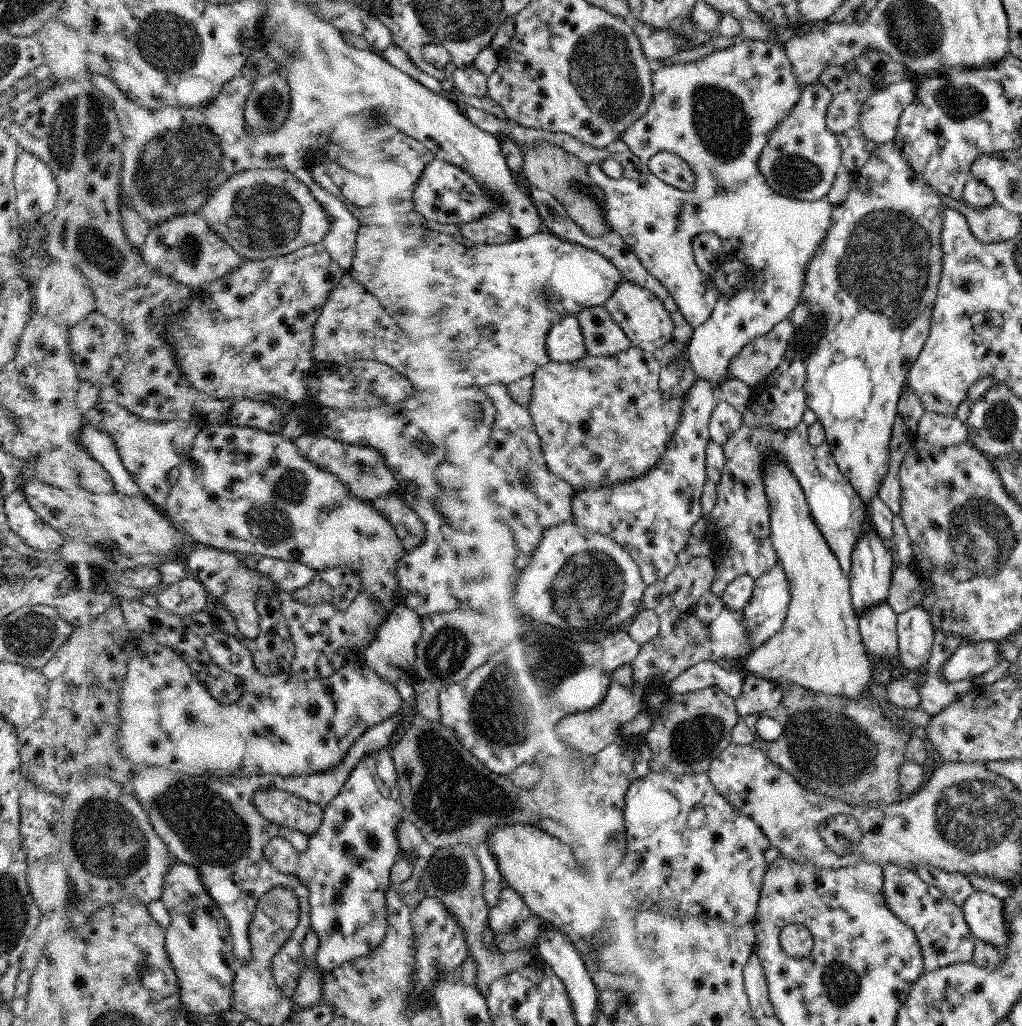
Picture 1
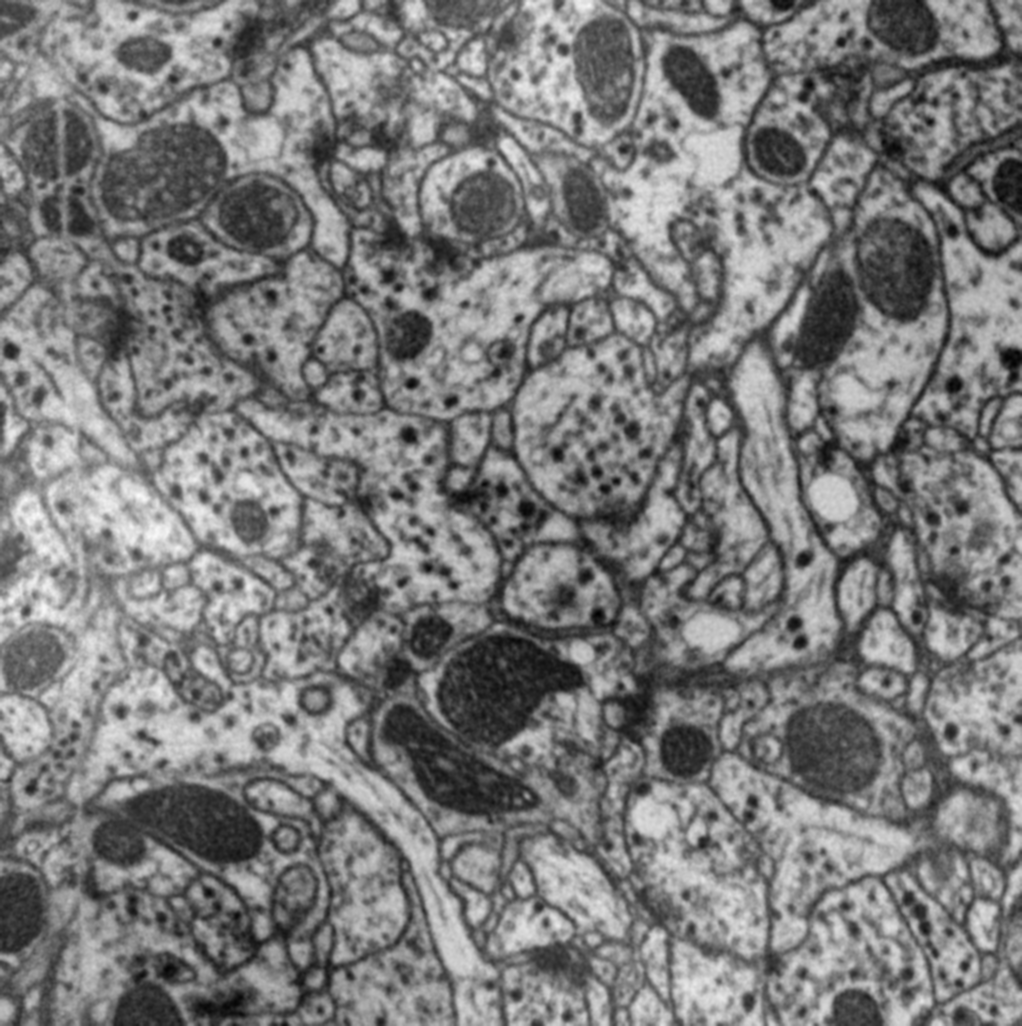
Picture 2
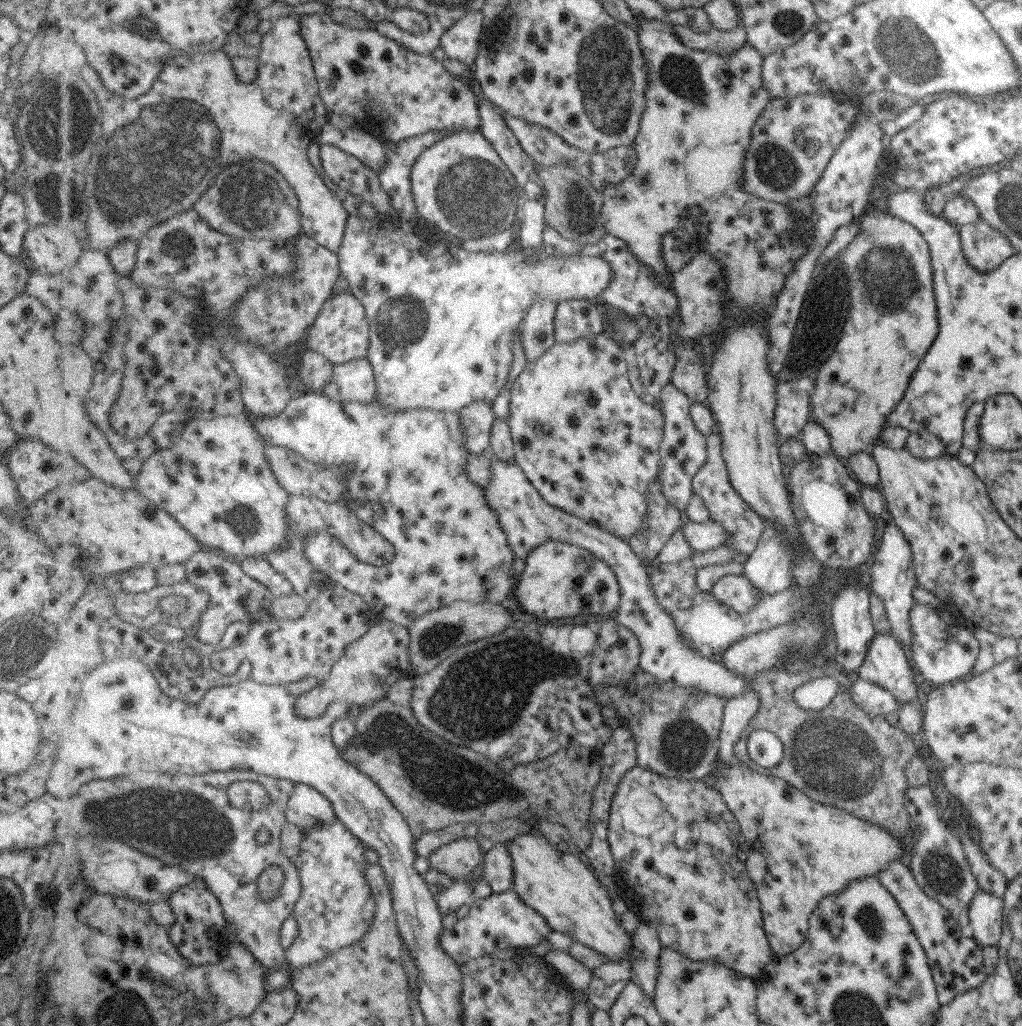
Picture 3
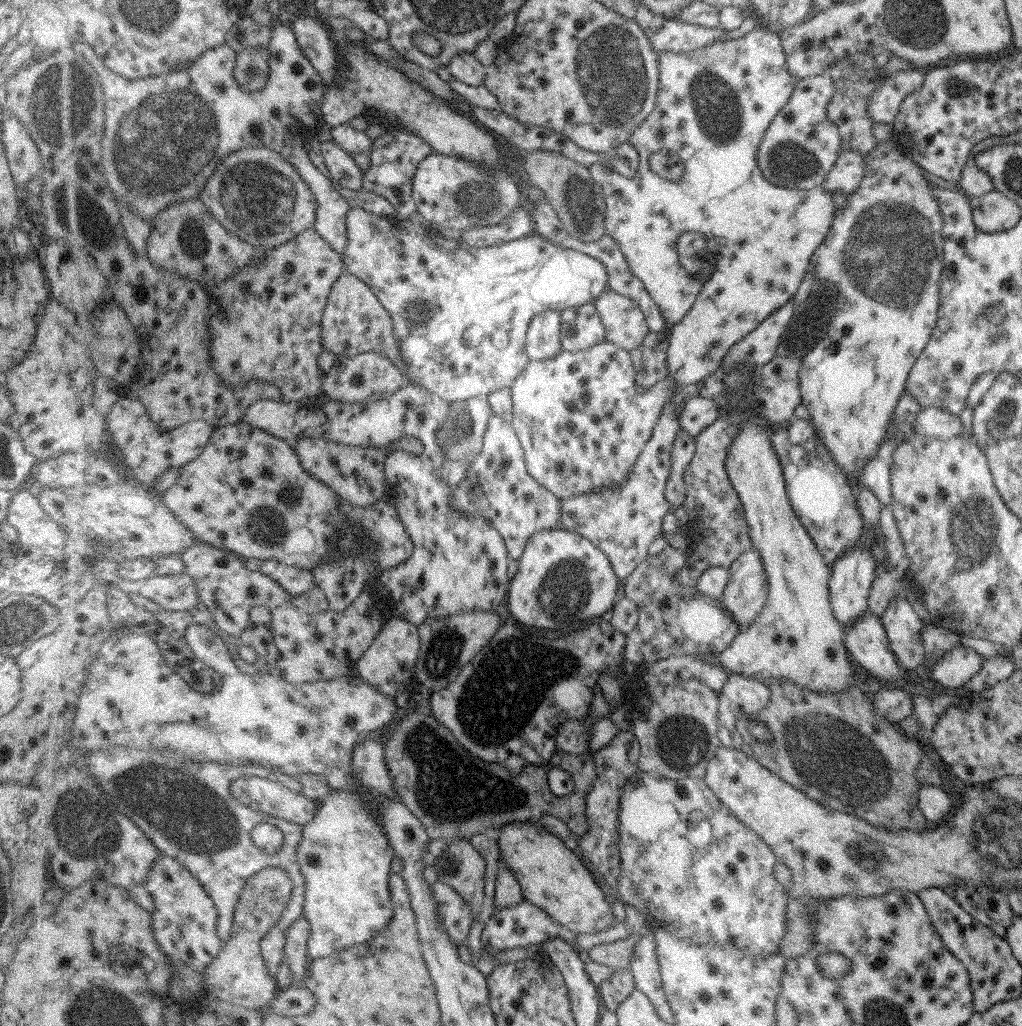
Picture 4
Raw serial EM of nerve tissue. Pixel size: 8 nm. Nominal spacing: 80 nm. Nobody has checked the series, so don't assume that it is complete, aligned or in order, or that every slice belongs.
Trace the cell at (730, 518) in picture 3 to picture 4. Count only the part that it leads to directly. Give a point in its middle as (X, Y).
(717, 532)

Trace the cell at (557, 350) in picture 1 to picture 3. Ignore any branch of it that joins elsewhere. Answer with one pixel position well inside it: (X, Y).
(538, 332)

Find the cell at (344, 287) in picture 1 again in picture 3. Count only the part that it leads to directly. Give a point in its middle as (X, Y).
(343, 333)

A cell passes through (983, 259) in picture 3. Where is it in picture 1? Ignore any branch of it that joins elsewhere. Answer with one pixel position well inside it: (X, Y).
(993, 224)

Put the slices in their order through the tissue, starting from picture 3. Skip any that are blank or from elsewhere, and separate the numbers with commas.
3, 2, 4, 1

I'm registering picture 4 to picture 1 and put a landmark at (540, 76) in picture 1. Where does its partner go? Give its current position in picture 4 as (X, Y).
(547, 72)

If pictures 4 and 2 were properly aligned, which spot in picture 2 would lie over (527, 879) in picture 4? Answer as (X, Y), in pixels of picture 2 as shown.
(540, 878)

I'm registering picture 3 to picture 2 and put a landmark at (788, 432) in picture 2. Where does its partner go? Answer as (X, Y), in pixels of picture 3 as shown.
(775, 436)

